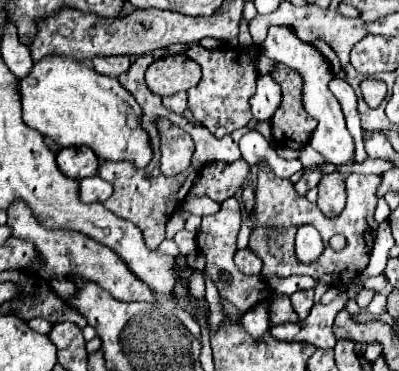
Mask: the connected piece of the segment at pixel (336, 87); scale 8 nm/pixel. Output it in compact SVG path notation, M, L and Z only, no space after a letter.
M333 78L329 82L329 90L333 92L333 96L339 100L343 112L345 112L345 120L347 120L347 128L355 140L355 146L357 146L357 160L363 162L367 158L365 150L363 150L363 130L361 130L361 124L359 124L359 114L357 114L357 96L353 92L353 88L345 82L345 80L339 80L339 78Z

